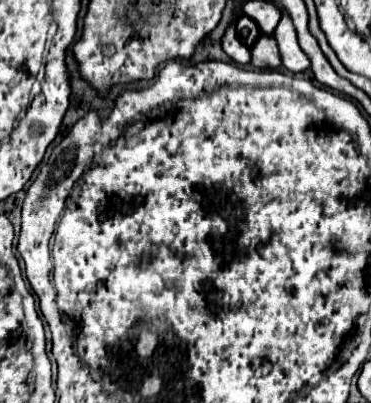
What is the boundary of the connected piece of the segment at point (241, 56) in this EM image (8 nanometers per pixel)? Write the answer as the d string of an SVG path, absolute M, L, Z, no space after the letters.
M231 25L223 37L223 49L225 53L239 65L249 65L251 63L251 51L237 39L235 27Z

